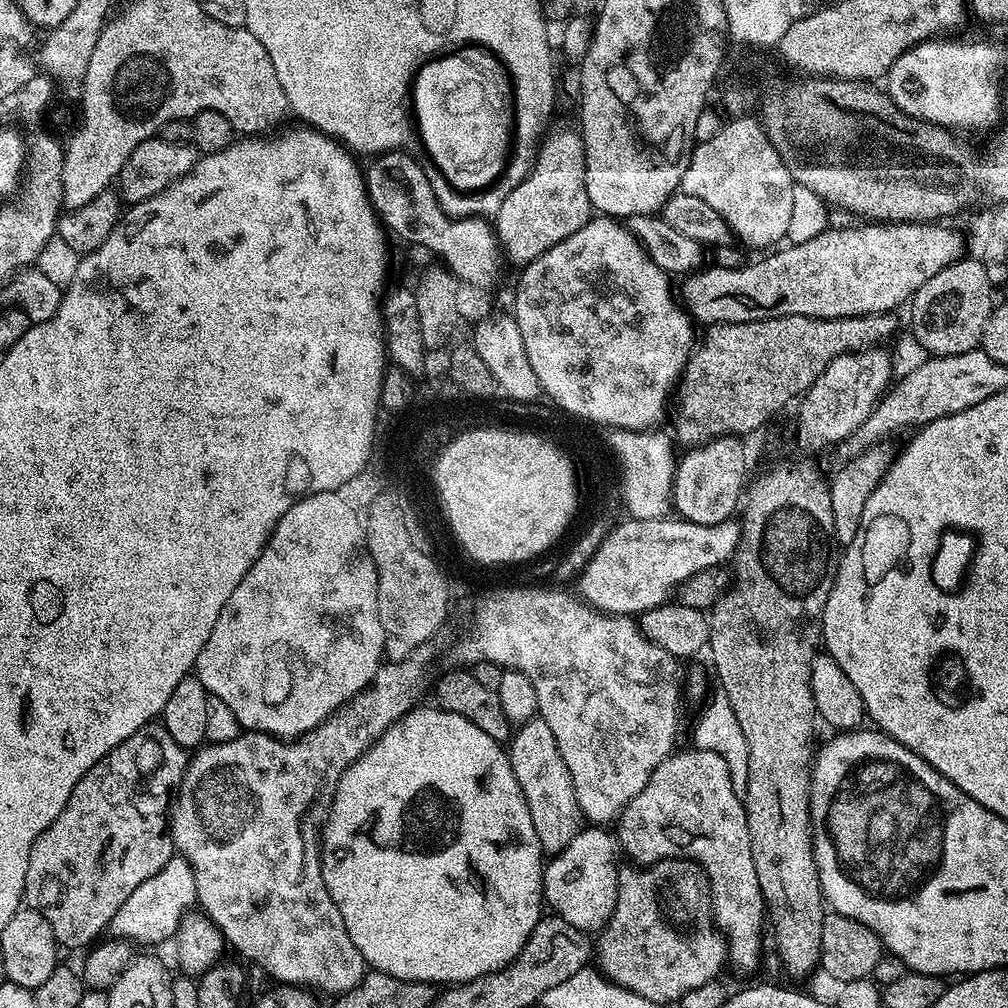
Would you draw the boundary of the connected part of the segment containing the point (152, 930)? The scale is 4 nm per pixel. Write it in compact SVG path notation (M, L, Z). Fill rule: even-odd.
M174 854L170 861L162 866L162 870L142 882L134 893L122 902L114 918L111 920L108 932L113 939L126 940L137 944L158 944L168 941L179 931L184 916L197 903L197 886L193 868L187 859Z

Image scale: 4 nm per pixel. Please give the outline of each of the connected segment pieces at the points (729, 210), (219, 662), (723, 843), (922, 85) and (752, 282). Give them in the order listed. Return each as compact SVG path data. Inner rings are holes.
M748 115L729 119L732 121L724 132L716 132L705 144L698 145L692 157L690 152L680 173L680 188L718 210L741 245L768 250L786 237L794 181L778 150L764 133L763 123L755 115Z
M339 491L314 492L311 496L303 496L276 523L276 528L268 538L268 543L260 552L260 557L253 562L250 570L234 586L234 594L230 594L230 602L222 606L222 614L218 614L218 622L214 622L214 630L210 630L210 638L206 638L206 646L202 646L202 654L198 654L194 675L202 682L213 701L221 700L228 707L228 712L241 725L241 729L249 732L266 732L281 740L294 740L314 730L328 716L333 716L341 706L355 698L366 685L372 683L379 670L384 654L384 631L378 618L378 602L376 601L377 574L372 556L366 543L366 528L356 517L356 512L340 497Z
M688 746L685 752L673 751L650 774L644 789L621 810L614 824L619 847L637 865L656 864L659 860L695 860L703 864L712 887L712 911L717 928L728 941L727 963L740 972L752 972L760 964L760 927L766 924L766 901L760 893L758 874L750 850L750 830L744 801L731 782L729 761L710 750Z
M933 38L907 48L890 66L886 77L888 97L906 114L943 125L944 116L956 124L984 128L1002 112L1000 63L1004 52L988 40Z
M862 222L857 228L834 228L828 226L824 231L816 236L808 236L799 242L789 243L789 248L781 247L779 250L769 251L761 260L745 262L739 268L717 268L715 266L704 266L691 273L684 285L679 285L678 296L683 307L697 325L707 326L709 324L737 324L738 322L748 322L750 320L766 320L770 316L809 316L810 318L846 318L847 316L874 316L877 314L888 314L893 311L895 304L900 304L909 299L917 288L922 287L928 279L938 270L942 270L946 265L953 264L965 255L964 240L952 228L947 228L944 222Z

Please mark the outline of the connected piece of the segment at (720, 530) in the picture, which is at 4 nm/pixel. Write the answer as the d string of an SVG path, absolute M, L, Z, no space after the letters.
M624 518L609 531L588 564L579 572L579 599L598 612L609 616L639 617L646 610L659 608L677 591L684 581L707 568L719 568L729 559L734 545L740 538L742 524L739 519L724 520L721 524L699 524L679 518L649 518L634 520Z

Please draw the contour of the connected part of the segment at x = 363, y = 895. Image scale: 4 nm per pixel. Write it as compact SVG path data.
M439 706L431 707L413 707L412 711L395 720L376 739L372 750L362 754L344 771L332 795L330 815L320 834L320 865L326 890L346 922L346 934L350 934L350 942L358 946L369 969L394 974L394 978L403 980L451 986L502 971L522 950L542 915L540 904L542 908L546 856L535 834L530 808L511 769L505 745L490 738L486 730L478 730L470 718L462 718L462 714L447 712Z

